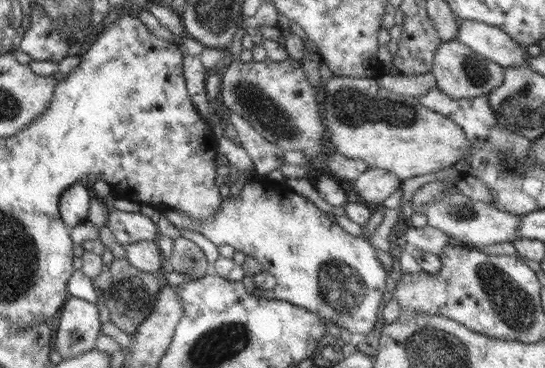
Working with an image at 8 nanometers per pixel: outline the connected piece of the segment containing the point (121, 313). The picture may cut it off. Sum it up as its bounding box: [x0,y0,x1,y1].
[93,259,164,335]

